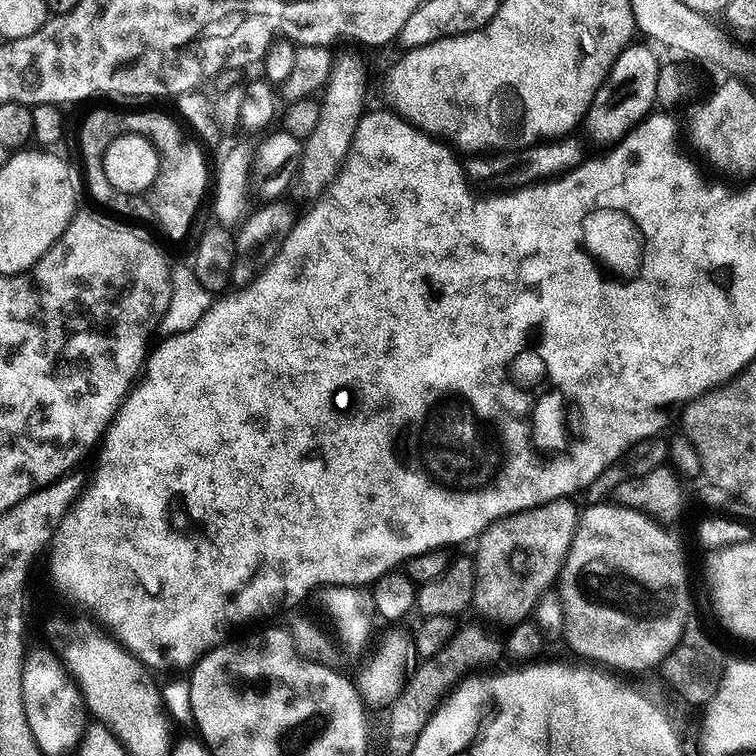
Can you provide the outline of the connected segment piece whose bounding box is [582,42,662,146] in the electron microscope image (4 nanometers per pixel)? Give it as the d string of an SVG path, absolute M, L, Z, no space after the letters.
M639 42L629 44L622 50L622 54L618 54L582 121L583 131L588 131L588 136L594 143L604 144L603 146L617 144L630 129L653 111L657 103L655 86L661 65L660 60L656 61L655 54Z

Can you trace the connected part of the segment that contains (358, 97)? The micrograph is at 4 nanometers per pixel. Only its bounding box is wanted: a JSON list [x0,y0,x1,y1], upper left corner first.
[298,50,368,193]

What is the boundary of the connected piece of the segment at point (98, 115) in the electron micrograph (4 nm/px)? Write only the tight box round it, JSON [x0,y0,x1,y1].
[80,108,186,222]

